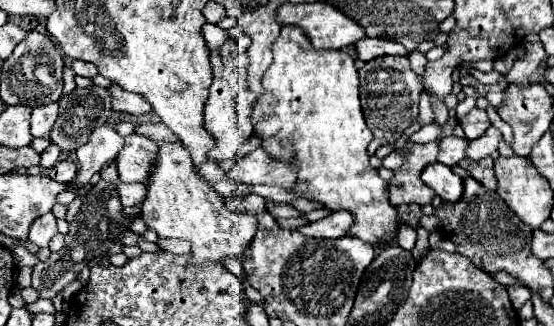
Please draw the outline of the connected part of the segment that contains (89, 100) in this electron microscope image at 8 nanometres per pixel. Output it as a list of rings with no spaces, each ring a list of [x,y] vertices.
[[[99,86],[75,88],[69,96],[63,96],[59,100],[59,116],[51,132],[51,142],[55,142],[63,152],[77,150],[89,140],[91,132],[97,126],[103,126],[107,122],[109,112],[111,112],[111,96],[105,88],[99,88]]]

